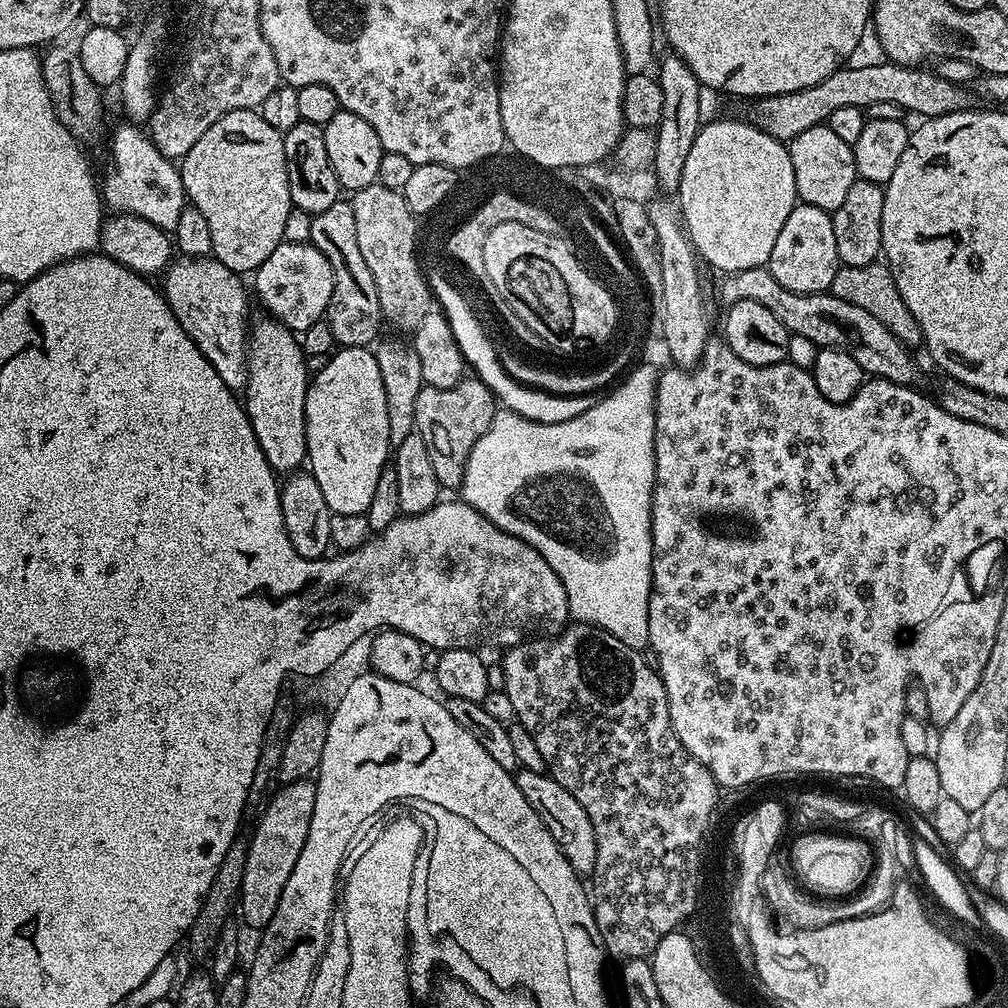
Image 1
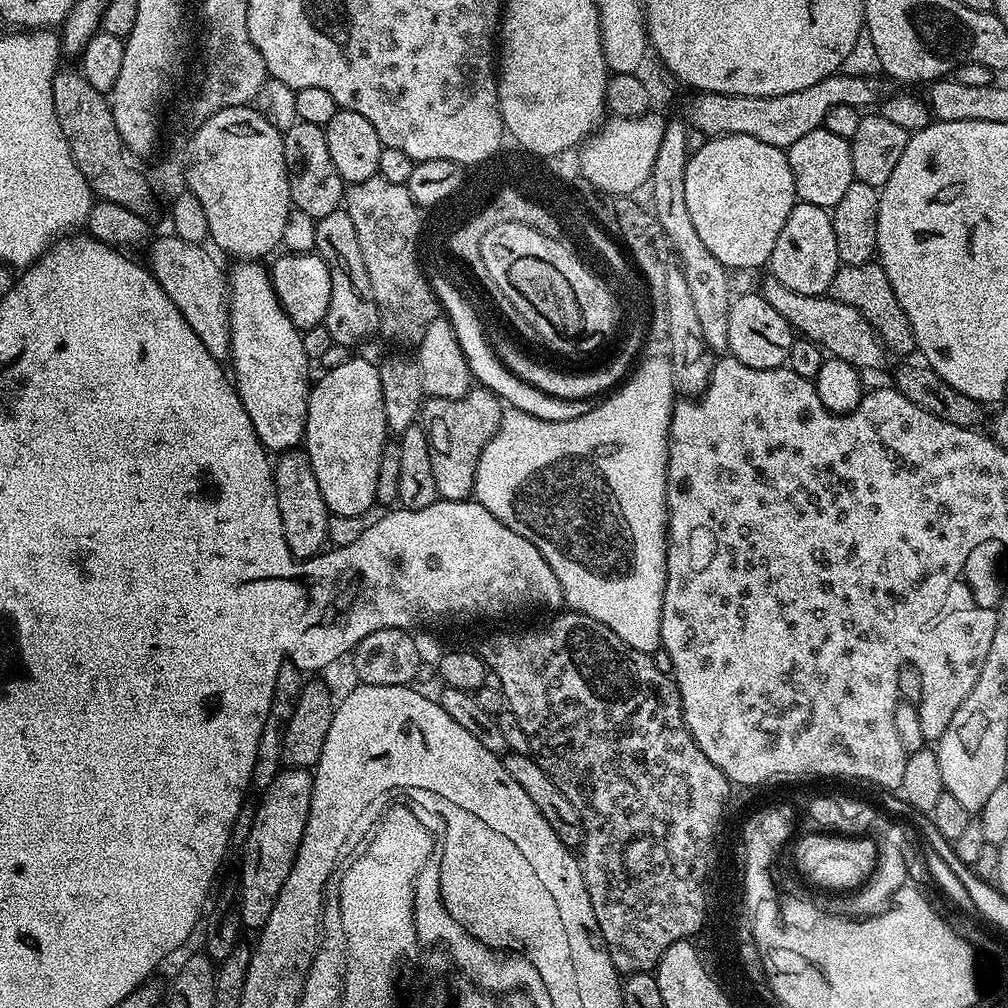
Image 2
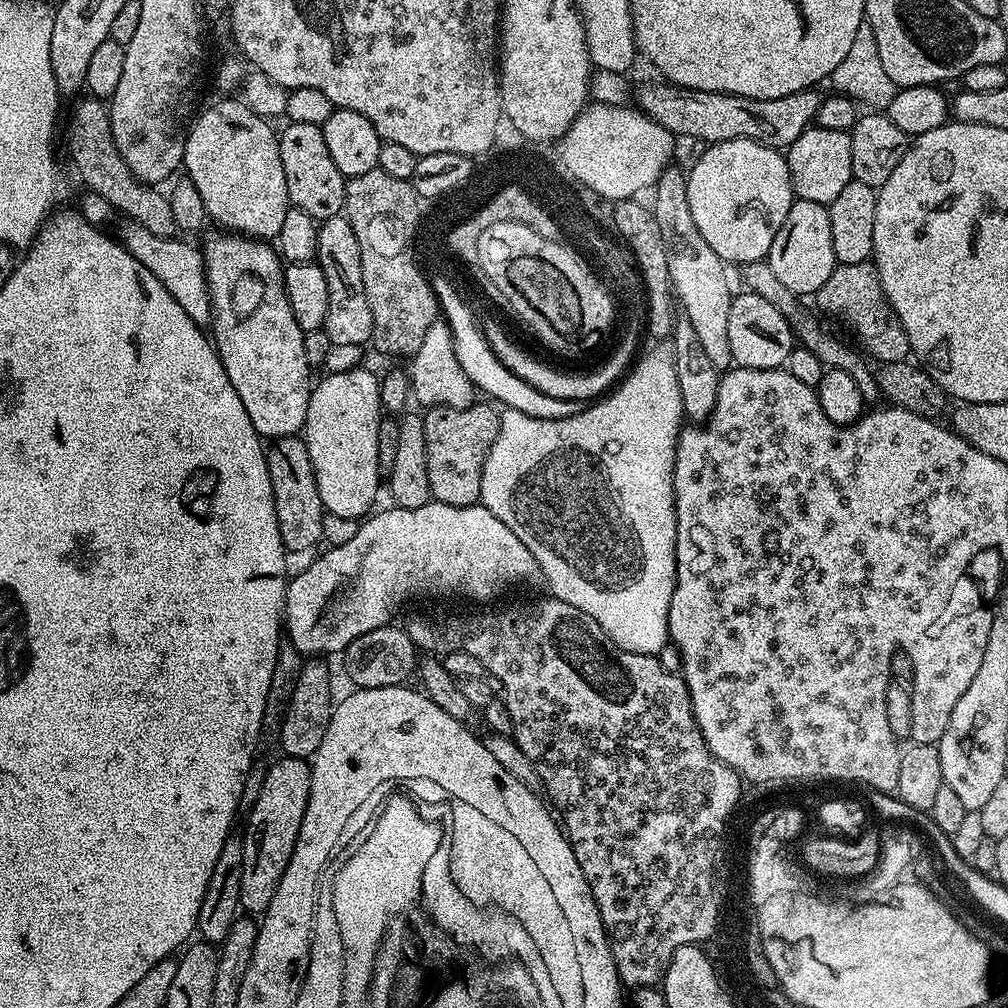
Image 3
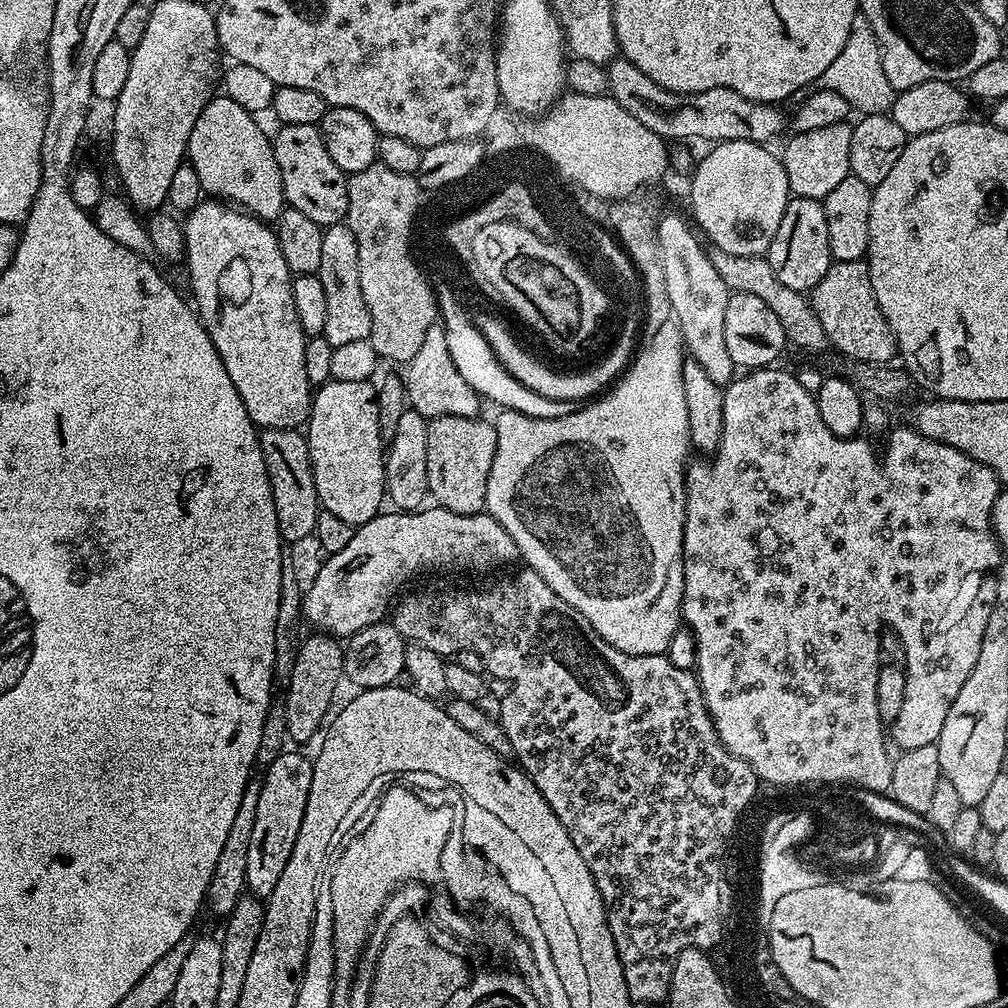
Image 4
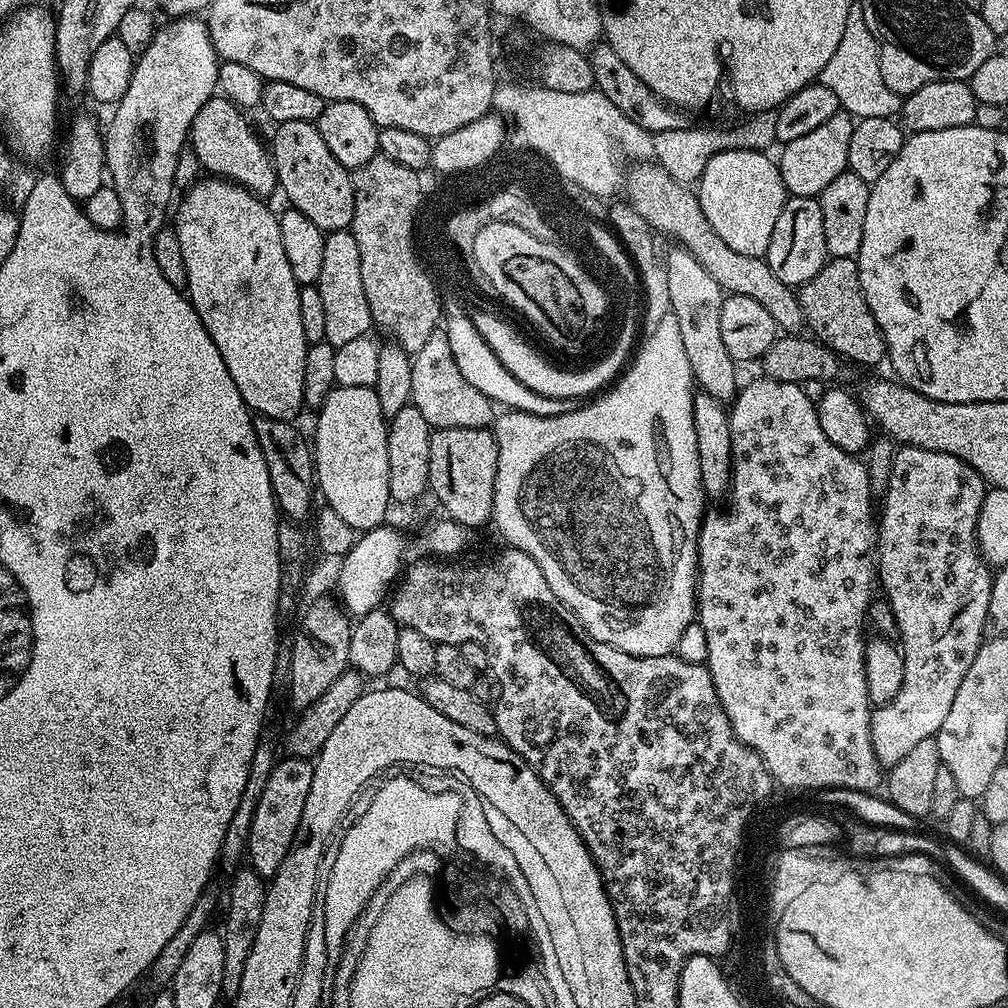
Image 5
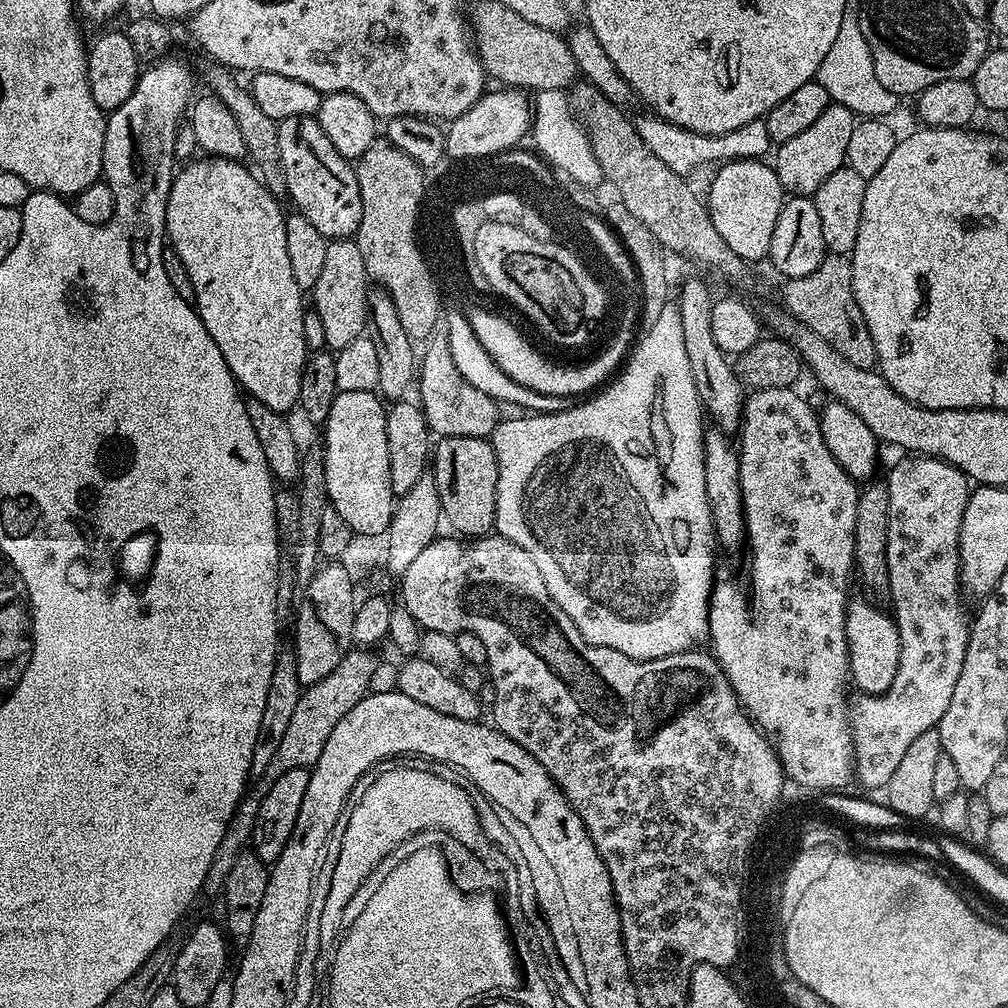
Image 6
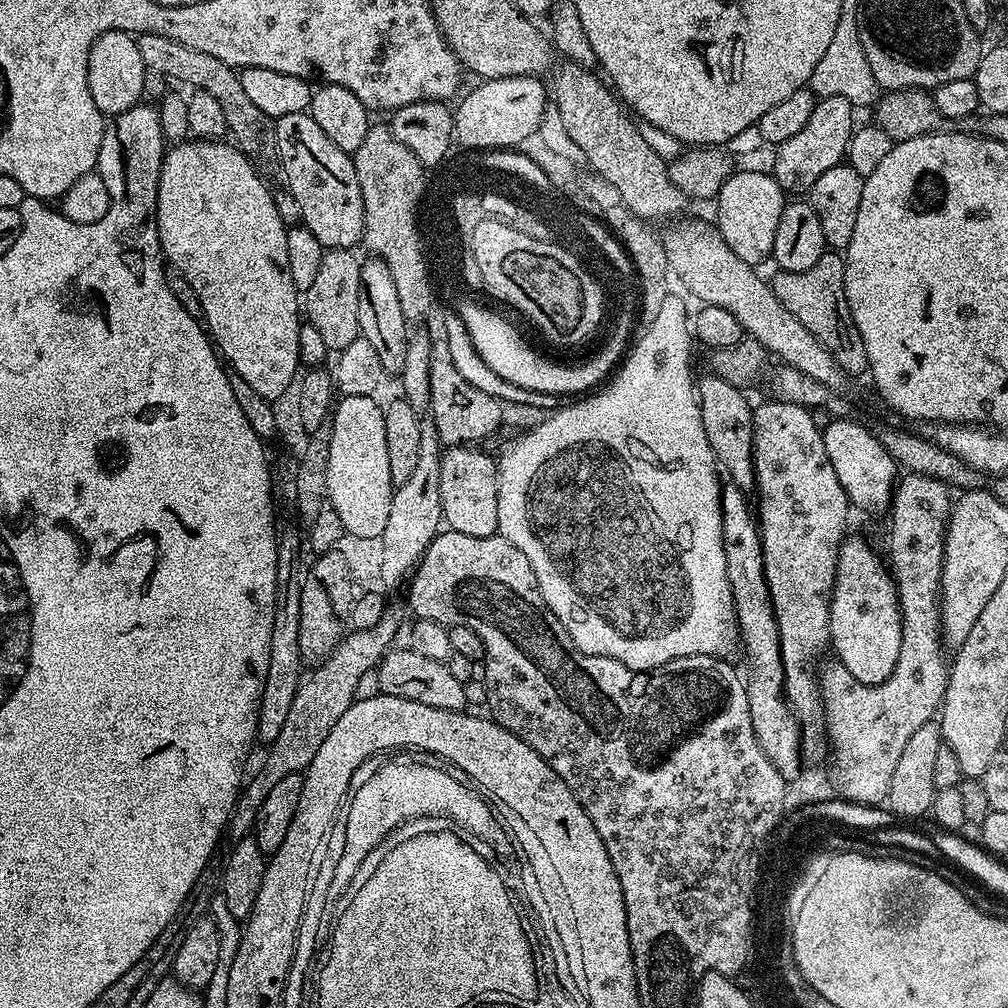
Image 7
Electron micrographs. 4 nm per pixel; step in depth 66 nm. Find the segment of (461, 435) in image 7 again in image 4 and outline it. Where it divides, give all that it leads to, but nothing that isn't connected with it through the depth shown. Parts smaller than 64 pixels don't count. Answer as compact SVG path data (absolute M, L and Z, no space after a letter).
M437 322L430 326L422 346L418 349L418 354L415 354L414 358L406 364L406 370L408 373L403 373L402 376L404 395L407 403L418 414L429 418L433 416L470 418L481 415L482 397L462 378L461 372L454 366L443 323Z

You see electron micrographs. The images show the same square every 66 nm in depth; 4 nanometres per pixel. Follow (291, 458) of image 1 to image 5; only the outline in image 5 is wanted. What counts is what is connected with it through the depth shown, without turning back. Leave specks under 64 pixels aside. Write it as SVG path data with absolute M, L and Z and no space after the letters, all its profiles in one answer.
M201 178L183 193L184 196L174 208L174 227L178 234L178 243L182 245L182 259L186 261L186 274L188 286L186 295L192 301L198 318L202 318L202 326L214 338L214 346L218 346L218 354L222 354L222 362L226 362L226 370L230 370L230 378L234 378L234 386L242 394L249 409L256 416L269 416L275 420L295 421L296 415L304 408L302 398L302 362L306 362L306 350L308 339L302 334L302 314L298 314L298 298L300 297L301 285L297 284L294 274L290 270L290 262L286 262L286 250L282 250L282 230L277 213L267 208L265 201L252 192L234 184L227 178Z

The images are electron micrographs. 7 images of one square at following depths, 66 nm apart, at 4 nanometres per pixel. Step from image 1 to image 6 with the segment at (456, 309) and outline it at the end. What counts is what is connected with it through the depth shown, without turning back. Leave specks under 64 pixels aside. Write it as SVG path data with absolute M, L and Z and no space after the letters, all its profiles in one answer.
M452 312L445 315L444 327L447 330L447 342L450 343L450 354L453 355L453 361L457 364L458 370L472 386L477 387L484 394L495 400L497 403L506 402L518 406L520 410L525 410L534 414L542 412L561 412L570 409L573 405L573 399L568 396L542 394L540 391L530 390L529 387L522 386L514 382L512 378L490 358L486 353L485 347L482 346L478 338L475 337L474 330L470 327L467 315L461 312Z

